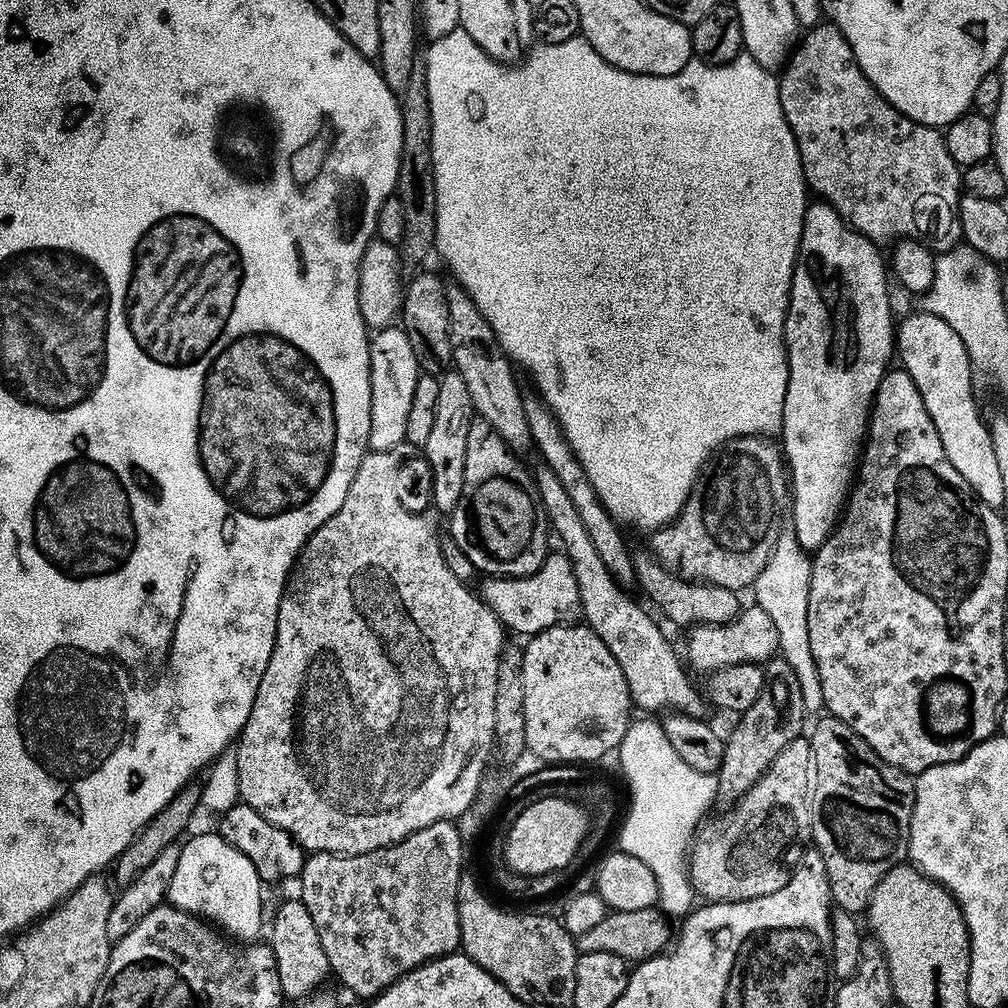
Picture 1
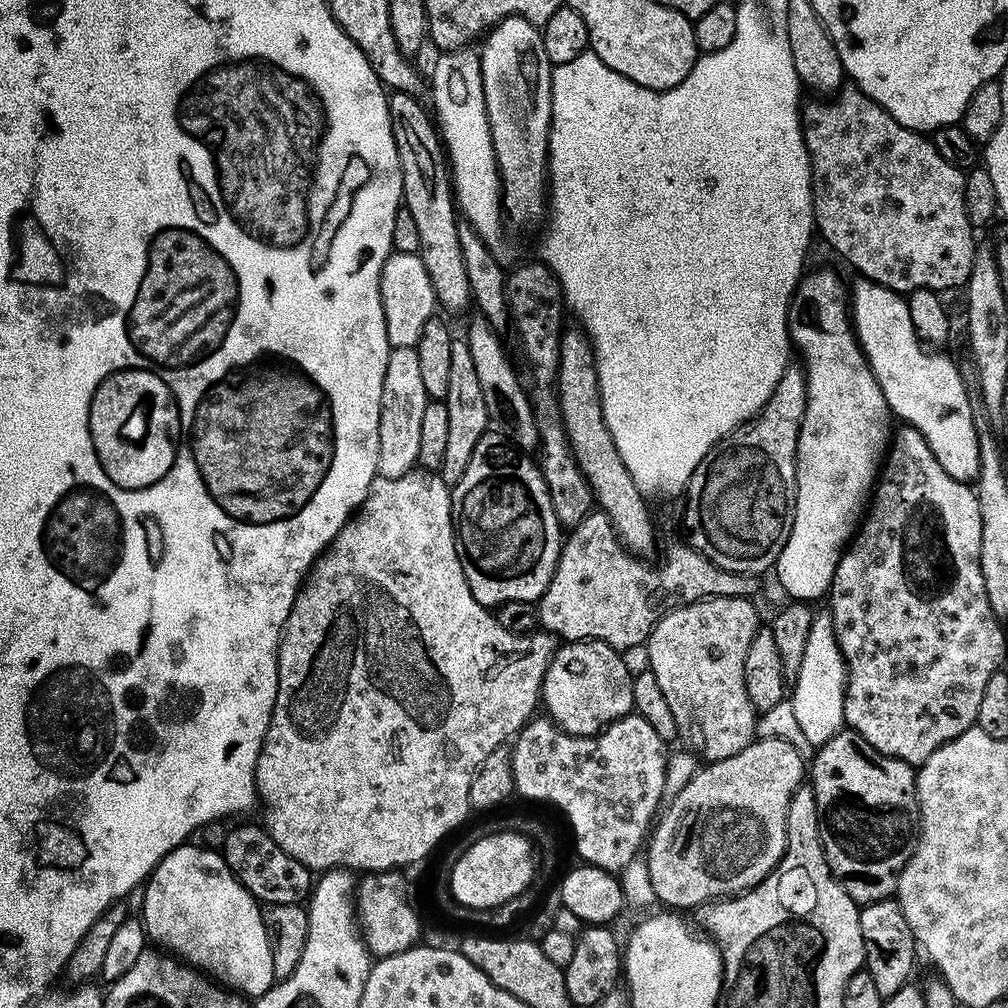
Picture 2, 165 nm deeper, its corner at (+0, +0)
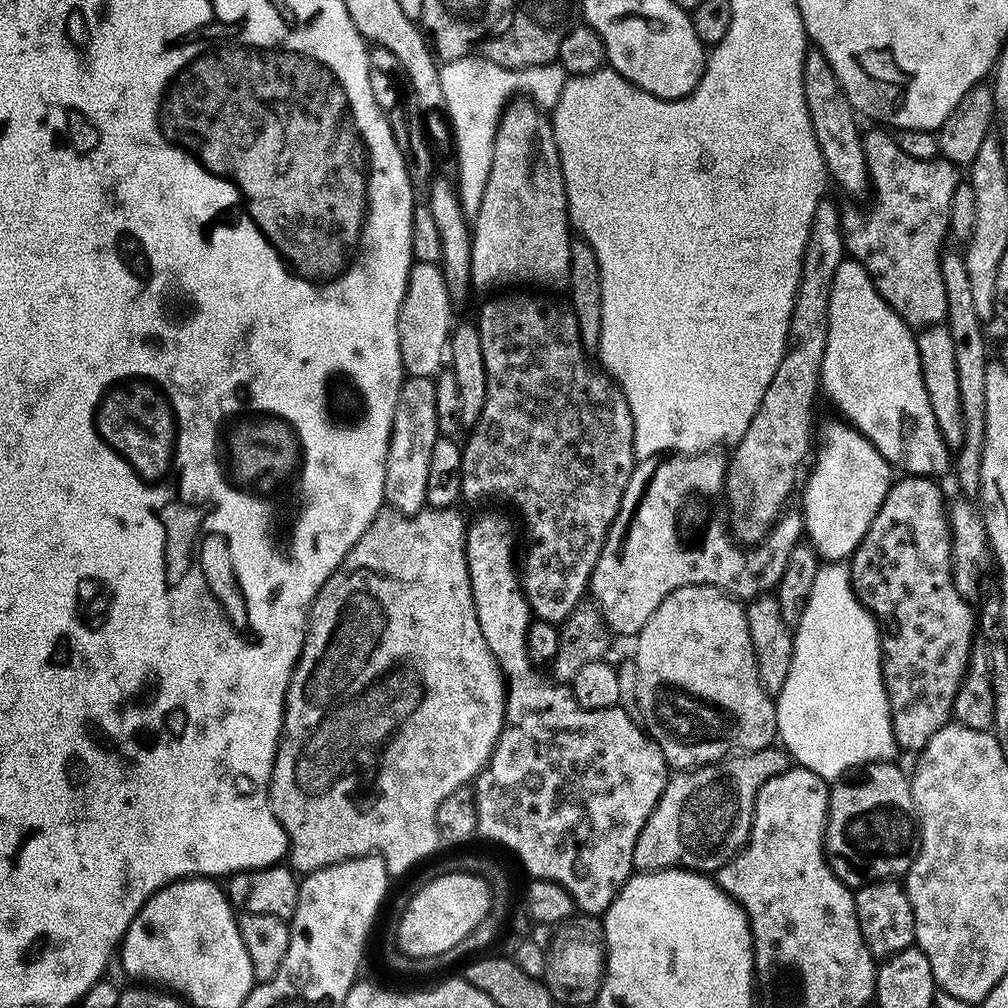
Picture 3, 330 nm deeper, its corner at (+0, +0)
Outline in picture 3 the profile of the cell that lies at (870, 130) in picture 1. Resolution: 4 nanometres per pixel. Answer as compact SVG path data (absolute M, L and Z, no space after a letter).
M880 126L863 133L864 157L868 167L871 191L876 191L876 201L865 216L847 217L844 232L844 246L847 255L857 260L870 274L878 294L902 317L913 330L928 327L929 324L944 324L948 319L946 310L946 282L942 282L940 257L945 251L944 239L950 233L950 198L958 183L957 165L949 160L937 158L919 161L899 148L891 131Z

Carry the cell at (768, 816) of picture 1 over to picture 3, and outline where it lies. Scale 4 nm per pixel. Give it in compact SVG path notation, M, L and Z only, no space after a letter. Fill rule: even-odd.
M769 746L757 752L733 755L723 763L677 771L669 779L662 798L658 798L646 826L642 826L638 842L634 842L633 869L642 873L683 868L689 872L715 874L747 845L758 790L789 766L788 753ZM728 799L736 800L736 812L724 812L724 800Z

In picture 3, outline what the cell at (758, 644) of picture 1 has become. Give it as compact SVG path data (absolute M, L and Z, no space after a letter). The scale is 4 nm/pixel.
M691 584L685 588L674 590L674 594L667 596L662 602L662 606L658 606L658 610L654 610L654 614L648 619L640 635L635 637L636 660L634 660L634 667L638 670L638 686L640 688L638 691L638 708L642 716L644 712L642 724L648 735L662 750L669 769L691 770L706 764L715 764L733 754L757 752L767 748L777 739L776 705L773 697L765 694L758 682L758 666L754 658L754 646L750 642L750 630L744 610L745 605L736 597L729 596L727 592L722 592L718 588L711 588L705 584Z

